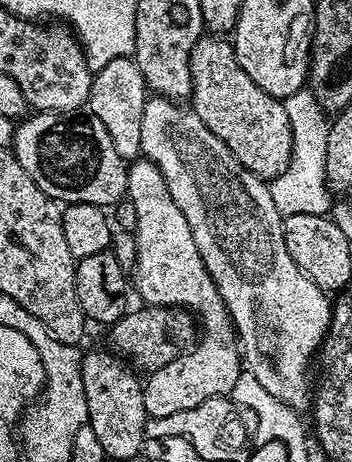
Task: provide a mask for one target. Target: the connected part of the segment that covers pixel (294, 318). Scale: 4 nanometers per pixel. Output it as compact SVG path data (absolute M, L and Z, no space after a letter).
M153 95L145 102L145 106L143 107L143 123L141 124L141 152L144 160L153 161L155 167L159 167L159 171L171 191L171 199L175 199L175 203L179 203L179 211L183 211L187 223L191 227L191 235L195 235L195 247L199 247L199 255L203 259L203 263L215 283L220 304L227 307L229 317L233 321L235 337L239 342L240 352L243 354L244 368L247 370L248 376L249 373L253 376L250 377L252 384L265 388L269 394L275 395L275 399L279 399L279 403L283 403L287 407L298 411L308 410L311 405L311 369L309 373L309 357L316 358L318 356L321 343L325 340L325 333L329 330L331 301L327 293L319 288L296 265L294 259L291 259L291 254L287 251L287 243L284 241L283 218L279 207L275 207L275 199L271 199L271 191L269 190L268 184L262 178L256 177L251 171L247 171L247 167L243 167L243 163L239 163L239 159L235 159L235 155L231 155L228 147L206 127L203 119L199 119L199 115L194 113L192 108L186 107L184 104L176 101L170 101L168 97Z

